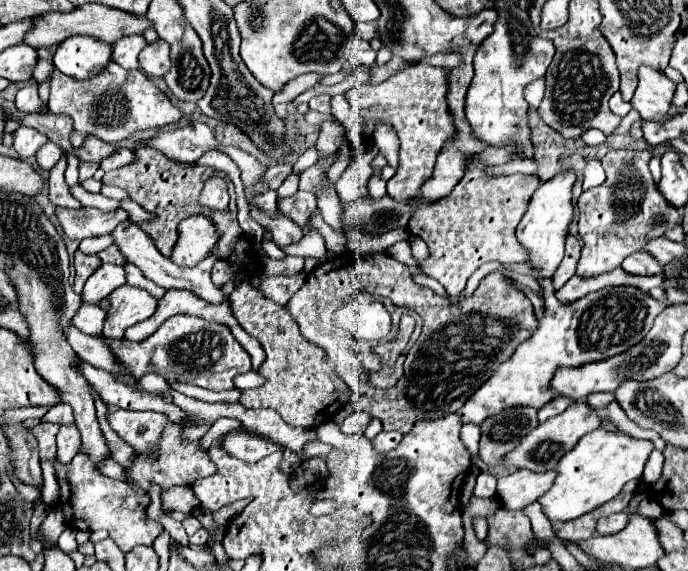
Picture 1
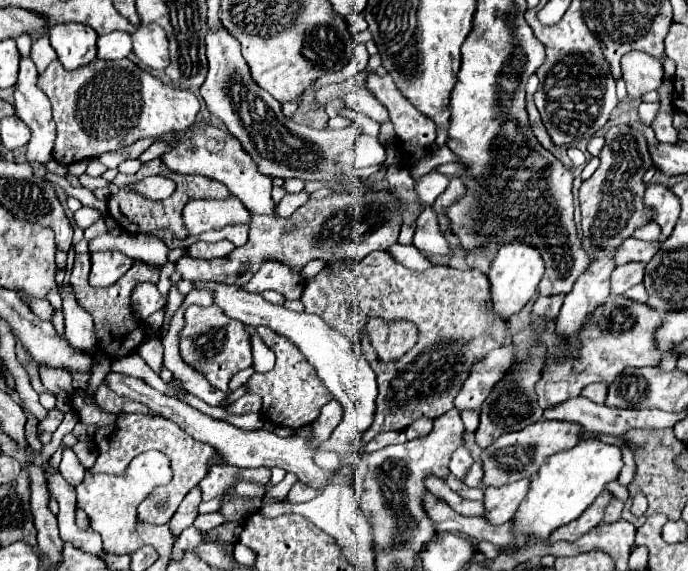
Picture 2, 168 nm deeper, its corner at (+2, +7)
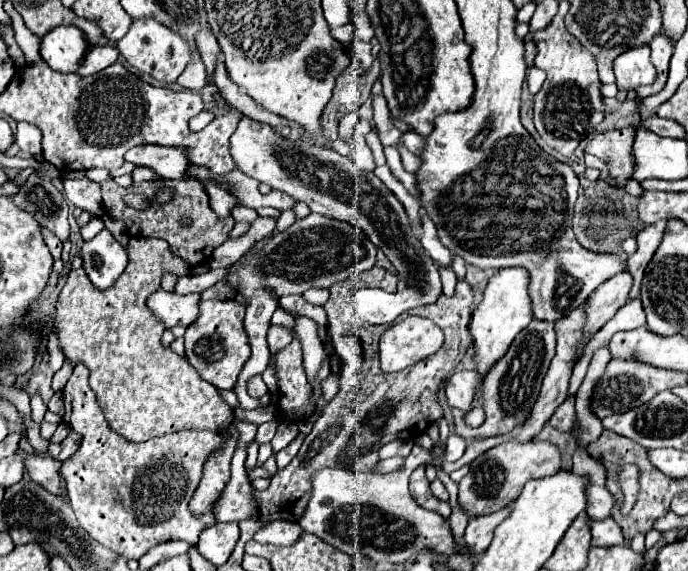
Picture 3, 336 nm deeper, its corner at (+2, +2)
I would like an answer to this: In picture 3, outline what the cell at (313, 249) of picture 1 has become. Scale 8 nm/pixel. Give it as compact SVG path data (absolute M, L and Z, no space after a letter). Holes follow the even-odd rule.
M206 184L204 188L206 188L206 194L210 198L210 208L218 216L218 220L230 218L230 210L234 210L234 206L238 204L238 200L230 192L226 192L226 190L222 190L222 188L214 186L214 184L212 186Z

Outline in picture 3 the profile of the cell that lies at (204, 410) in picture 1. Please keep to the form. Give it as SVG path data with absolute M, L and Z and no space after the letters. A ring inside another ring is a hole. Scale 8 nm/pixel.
M254 376L254 378L248 382L248 394L250 394L252 398L260 398L260 396L264 396L266 392L268 392L268 388L266 388L266 384L262 382L260 376Z

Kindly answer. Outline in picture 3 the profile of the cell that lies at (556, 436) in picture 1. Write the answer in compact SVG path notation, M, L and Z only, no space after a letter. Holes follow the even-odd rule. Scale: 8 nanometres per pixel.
M548 440L498 444L480 454L470 464L470 472L458 484L458 502L464 510L468 510L470 516L500 510L518 498L528 480L556 474L560 466L562 466L560 448Z

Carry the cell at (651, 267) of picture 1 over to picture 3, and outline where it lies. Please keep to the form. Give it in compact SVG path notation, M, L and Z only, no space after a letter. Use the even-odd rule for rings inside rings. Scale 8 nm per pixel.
M620 272L614 278L600 284L598 290L594 290L594 294L590 294L590 304L586 308L586 314L588 314L586 342L598 328L602 328L614 316L618 308L622 308L628 302L630 286L632 286L630 274Z

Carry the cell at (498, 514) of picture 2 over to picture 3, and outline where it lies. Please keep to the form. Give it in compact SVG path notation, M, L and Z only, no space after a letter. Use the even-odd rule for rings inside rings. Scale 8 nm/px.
M506 506L502 510L496 510L494 514L484 514L484 516L478 516L478 518L470 518L466 534L464 534L464 542L466 542L466 546L470 546L472 554L480 554L490 546L496 526L504 518L508 518L510 510L512 510L512 506Z

